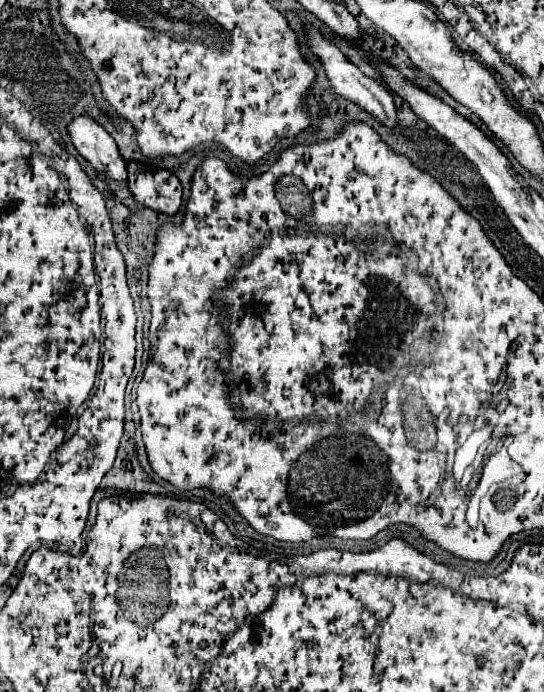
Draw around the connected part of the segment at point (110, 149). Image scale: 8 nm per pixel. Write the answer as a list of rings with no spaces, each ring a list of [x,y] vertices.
[[[81,114],[75,116],[67,126],[69,138],[77,152],[101,174],[115,178],[115,180],[127,180],[127,168],[125,160],[119,154],[119,148],[111,134],[99,126],[93,118]]]

